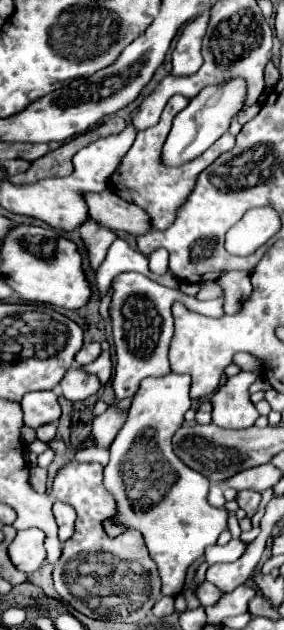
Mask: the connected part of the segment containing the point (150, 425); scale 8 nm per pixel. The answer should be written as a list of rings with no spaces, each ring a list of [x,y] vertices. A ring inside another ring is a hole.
[[[168,373],[164,377],[144,379],[132,399],[128,417],[126,417],[120,433],[116,435],[114,443],[110,445],[110,461],[104,467],[104,487],[116,501],[116,515],[112,519],[104,521],[104,531],[110,537],[120,535],[120,531],[126,527],[142,533],[146,547],[150,551],[150,557],[158,567],[158,575],[162,579],[162,595],[166,595],[166,597],[176,597],[182,591],[186,569],[198,557],[204,555],[206,547],[216,545],[218,535],[226,527],[226,519],[228,519],[226,509],[216,509],[208,503],[210,481],[204,479],[204,475],[200,475],[198,471],[184,467],[184,463],[180,463],[180,459],[176,459],[176,455],[172,451],[172,443],[170,443],[172,435],[182,425],[184,413],[190,409],[188,391],[190,391],[188,375]]]

